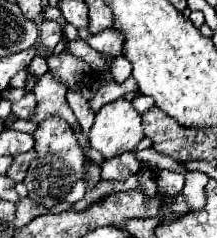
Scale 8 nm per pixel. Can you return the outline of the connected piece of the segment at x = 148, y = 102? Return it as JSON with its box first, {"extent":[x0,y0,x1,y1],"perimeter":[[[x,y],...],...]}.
{"extent":[133,92,155,114],"perimeter":[[[133,92],[133,106],[135,106],[135,110],[139,112],[139,114],[143,114],[145,110],[149,110],[149,106],[153,108],[155,104],[153,104],[153,100],[149,98],[149,96],[143,96],[141,92]]]}

